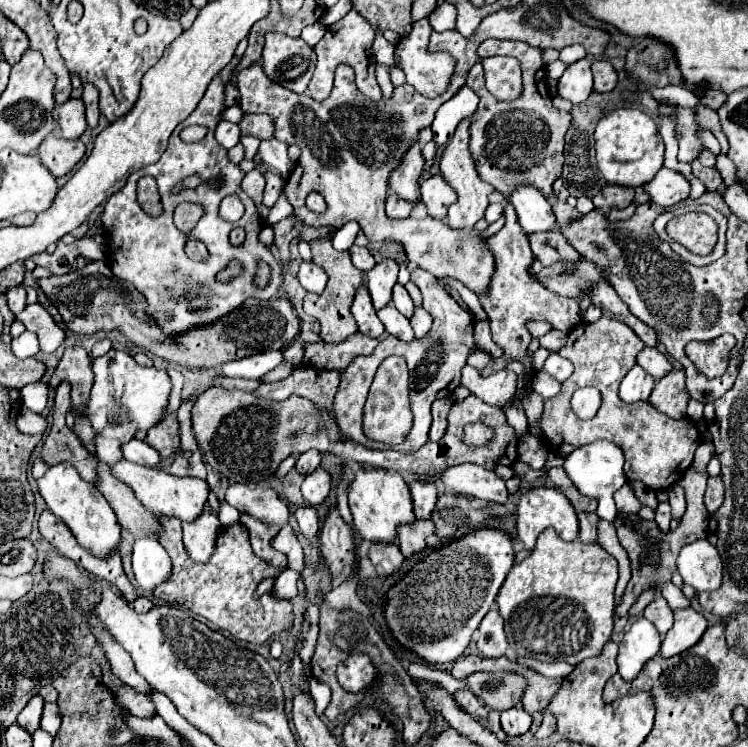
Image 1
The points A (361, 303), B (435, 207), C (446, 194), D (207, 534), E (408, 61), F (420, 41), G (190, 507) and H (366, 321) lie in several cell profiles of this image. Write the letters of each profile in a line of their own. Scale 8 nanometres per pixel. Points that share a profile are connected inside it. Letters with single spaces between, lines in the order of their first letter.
A H
B C
D
E F
G

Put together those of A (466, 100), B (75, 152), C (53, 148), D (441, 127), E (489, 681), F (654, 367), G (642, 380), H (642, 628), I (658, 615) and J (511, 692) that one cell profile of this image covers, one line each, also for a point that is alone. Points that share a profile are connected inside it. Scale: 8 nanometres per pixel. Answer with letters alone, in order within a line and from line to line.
A D
B C
E J
F
G
H
I

